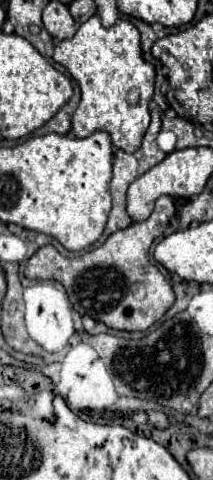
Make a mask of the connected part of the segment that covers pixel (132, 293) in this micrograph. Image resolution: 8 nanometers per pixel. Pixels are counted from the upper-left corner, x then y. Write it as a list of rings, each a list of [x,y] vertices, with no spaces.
[[[162,195],[146,221],[132,223],[130,227],[112,233],[102,247],[86,251],[82,257],[70,259],[60,255],[52,245],[42,247],[28,259],[24,275],[28,279],[54,279],[62,283],[80,315],[90,315],[118,331],[144,331],[152,327],[174,303],[172,285],[148,259],[150,245],[164,233],[174,213],[172,197]]]

